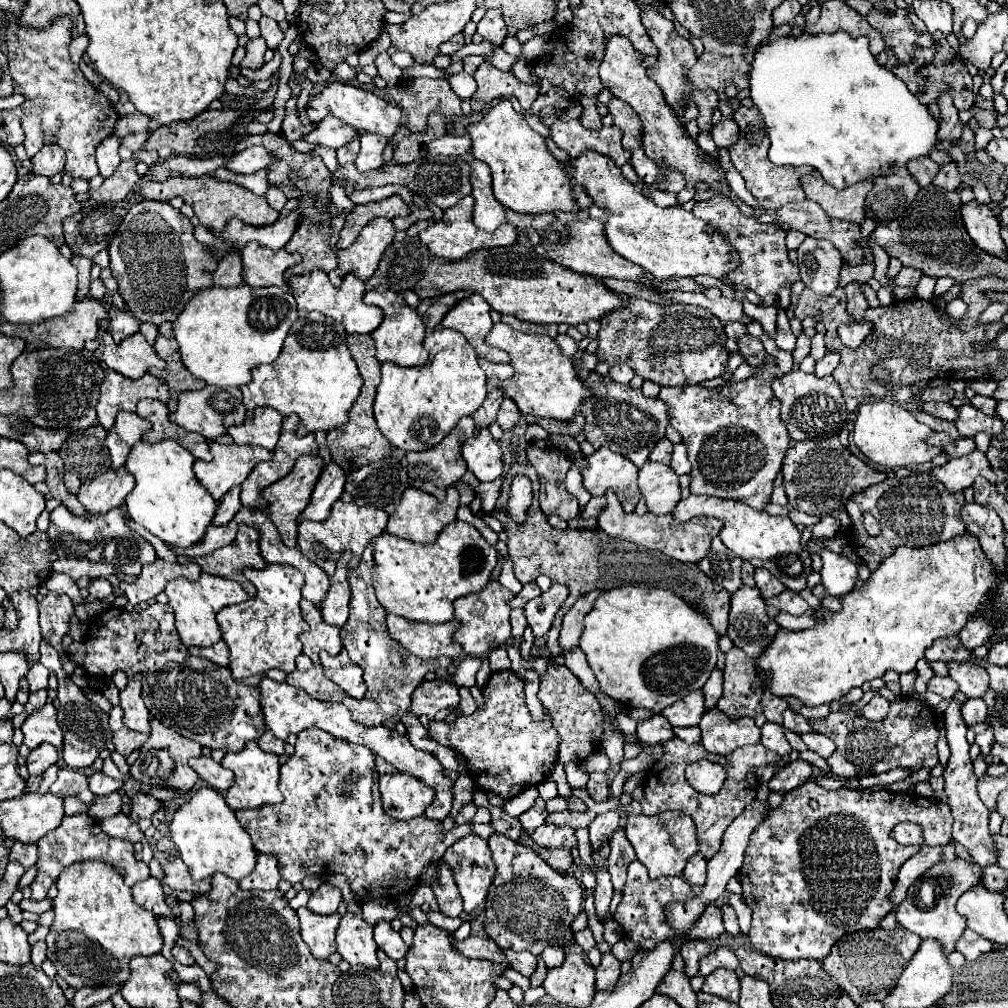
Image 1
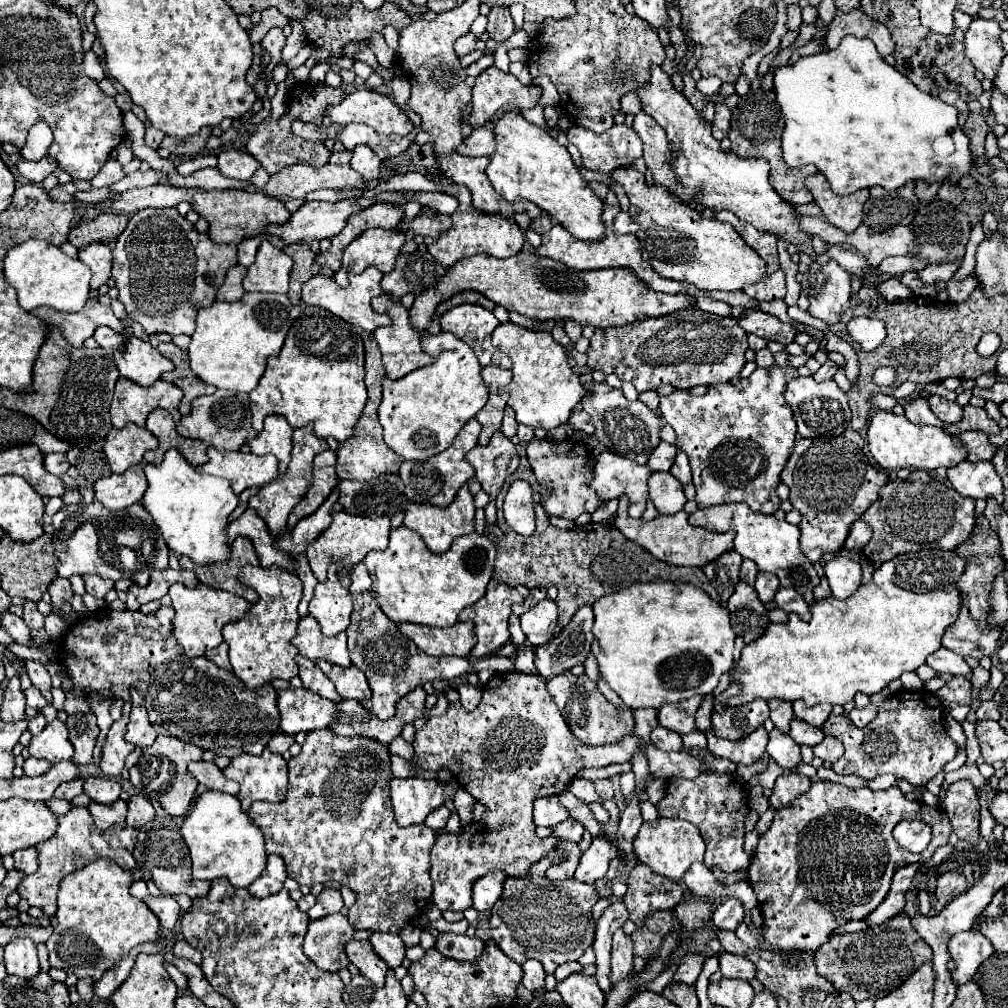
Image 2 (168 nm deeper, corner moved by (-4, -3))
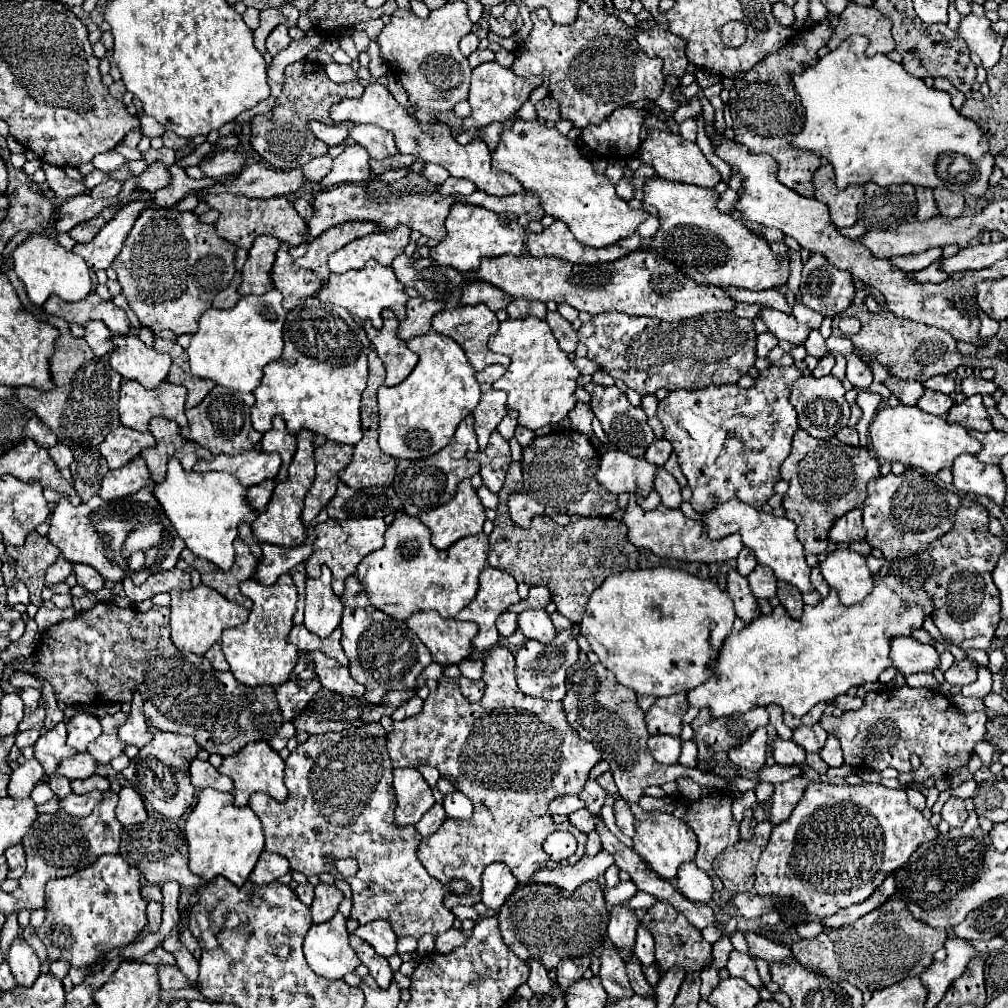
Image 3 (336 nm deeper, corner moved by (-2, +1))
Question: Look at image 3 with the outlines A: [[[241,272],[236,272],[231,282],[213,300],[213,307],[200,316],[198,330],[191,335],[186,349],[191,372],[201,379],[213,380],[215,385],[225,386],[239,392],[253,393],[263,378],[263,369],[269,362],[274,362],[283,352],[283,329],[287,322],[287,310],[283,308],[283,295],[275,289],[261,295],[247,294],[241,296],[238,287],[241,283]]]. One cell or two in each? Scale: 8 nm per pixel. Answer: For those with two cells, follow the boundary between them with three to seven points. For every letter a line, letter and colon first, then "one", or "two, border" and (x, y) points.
A: two, border (241, 296), (232, 307), (213, 307)

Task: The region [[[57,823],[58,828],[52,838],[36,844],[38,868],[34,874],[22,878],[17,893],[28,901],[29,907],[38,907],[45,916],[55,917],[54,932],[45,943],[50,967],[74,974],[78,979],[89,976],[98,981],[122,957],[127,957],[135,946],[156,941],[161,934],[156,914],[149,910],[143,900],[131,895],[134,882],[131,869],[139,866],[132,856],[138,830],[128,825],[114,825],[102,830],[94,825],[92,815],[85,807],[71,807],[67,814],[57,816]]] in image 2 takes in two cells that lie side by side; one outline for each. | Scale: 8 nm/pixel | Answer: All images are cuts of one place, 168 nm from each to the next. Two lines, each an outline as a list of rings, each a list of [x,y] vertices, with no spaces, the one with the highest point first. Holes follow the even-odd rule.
[[[71,807],[67,814],[57,816],[58,828],[52,838],[36,844],[38,868],[34,874],[25,875],[17,886],[17,893],[28,901],[29,907],[38,907],[45,916],[54,916],[57,912],[57,894],[62,879],[75,870],[84,868],[97,858],[110,858],[121,868],[133,869],[139,866],[132,853],[136,847],[138,830],[125,826],[109,826],[102,830],[94,825],[92,815],[87,808]]]
[[[97,858],[62,879],[54,932],[45,943],[50,967],[74,974],[78,979],[89,976],[98,981],[135,946],[159,938],[159,920],[143,900],[131,895],[133,882],[131,869],[121,868],[110,858]]]

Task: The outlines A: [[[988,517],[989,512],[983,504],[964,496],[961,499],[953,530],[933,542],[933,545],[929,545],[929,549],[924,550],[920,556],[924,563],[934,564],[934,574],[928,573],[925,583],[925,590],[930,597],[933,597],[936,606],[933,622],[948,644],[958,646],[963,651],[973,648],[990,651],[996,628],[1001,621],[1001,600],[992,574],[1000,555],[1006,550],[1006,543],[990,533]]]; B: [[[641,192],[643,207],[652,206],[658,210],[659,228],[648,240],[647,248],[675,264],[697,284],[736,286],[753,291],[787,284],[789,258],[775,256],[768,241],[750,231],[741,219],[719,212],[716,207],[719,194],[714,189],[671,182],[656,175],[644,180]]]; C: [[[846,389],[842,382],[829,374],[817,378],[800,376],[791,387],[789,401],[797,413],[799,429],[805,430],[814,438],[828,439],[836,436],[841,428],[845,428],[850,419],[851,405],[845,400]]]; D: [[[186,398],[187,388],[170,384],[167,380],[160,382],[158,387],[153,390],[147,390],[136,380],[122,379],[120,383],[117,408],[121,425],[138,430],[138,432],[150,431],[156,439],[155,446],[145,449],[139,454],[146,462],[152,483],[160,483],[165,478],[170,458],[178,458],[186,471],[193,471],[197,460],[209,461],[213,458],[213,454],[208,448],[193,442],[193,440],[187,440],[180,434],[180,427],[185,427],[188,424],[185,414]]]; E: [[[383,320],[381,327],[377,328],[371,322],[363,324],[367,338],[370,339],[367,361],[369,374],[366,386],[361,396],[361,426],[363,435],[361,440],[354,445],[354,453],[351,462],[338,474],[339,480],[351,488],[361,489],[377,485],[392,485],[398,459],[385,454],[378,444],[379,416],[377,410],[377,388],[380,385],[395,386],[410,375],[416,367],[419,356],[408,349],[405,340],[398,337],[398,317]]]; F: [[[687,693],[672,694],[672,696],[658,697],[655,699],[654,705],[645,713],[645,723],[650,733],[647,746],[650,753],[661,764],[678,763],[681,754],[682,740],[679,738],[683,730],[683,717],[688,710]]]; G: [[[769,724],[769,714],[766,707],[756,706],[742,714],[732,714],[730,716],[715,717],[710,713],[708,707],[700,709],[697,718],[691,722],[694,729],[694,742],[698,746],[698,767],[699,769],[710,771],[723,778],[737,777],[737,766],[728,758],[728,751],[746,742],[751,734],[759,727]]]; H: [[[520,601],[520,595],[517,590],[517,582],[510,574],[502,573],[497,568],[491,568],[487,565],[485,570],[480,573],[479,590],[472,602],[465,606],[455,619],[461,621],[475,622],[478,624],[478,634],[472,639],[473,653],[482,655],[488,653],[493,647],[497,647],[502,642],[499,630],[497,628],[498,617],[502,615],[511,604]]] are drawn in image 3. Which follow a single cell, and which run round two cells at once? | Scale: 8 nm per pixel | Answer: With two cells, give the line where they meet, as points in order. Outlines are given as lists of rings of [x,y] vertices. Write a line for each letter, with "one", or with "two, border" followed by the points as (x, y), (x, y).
A: one
B: one
C: one
D: two, border (180, 426), (173, 419), (169, 419), (164, 415), (156, 415), (148, 422), (149, 430)
E: two, border (371, 345), (383, 364), (384, 384)
F: two, border (651, 735), (665, 733), (678, 736)
G: one
H: one

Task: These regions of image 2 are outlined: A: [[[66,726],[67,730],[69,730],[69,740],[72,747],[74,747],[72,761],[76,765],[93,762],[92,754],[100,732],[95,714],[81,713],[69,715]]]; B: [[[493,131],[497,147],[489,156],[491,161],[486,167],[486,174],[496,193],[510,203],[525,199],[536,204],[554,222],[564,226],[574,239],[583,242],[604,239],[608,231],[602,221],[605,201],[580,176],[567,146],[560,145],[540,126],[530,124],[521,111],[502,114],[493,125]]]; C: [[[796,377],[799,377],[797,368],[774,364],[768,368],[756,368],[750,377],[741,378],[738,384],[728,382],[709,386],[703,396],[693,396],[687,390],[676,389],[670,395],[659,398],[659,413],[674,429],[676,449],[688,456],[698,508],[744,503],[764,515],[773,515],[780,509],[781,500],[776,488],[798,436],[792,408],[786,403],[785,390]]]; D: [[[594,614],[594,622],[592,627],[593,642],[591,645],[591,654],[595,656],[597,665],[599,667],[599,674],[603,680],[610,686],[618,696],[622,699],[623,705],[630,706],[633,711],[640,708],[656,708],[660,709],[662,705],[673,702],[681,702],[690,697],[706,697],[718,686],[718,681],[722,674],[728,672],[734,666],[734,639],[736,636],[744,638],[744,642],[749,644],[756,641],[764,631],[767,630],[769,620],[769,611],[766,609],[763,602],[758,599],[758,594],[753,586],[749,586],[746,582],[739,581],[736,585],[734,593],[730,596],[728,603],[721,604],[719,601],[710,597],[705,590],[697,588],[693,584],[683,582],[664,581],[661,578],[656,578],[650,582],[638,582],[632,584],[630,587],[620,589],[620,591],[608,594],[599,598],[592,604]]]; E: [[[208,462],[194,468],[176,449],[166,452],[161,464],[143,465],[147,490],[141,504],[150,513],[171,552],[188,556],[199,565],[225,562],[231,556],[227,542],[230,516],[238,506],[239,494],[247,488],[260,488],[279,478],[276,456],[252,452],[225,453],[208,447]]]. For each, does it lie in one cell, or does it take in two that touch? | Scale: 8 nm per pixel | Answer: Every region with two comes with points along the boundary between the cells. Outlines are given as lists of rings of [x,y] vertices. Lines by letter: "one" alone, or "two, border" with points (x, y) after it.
A: one
B: one
C: one
D: two, border (724, 604), (729, 614), (732, 629), (737, 635)
E: two, border (196, 470), (223, 477), (231, 486), (231, 489), (238, 495)

